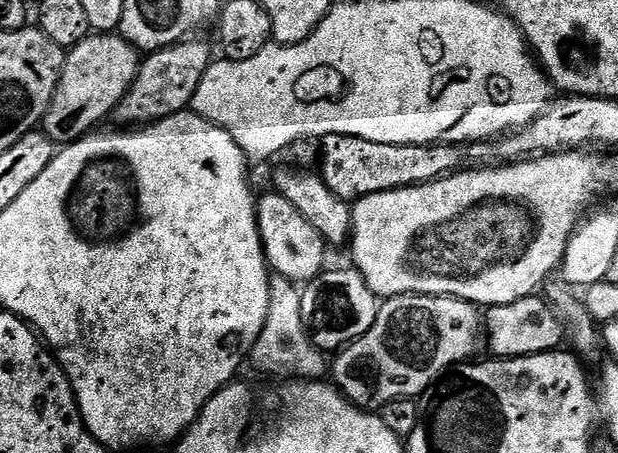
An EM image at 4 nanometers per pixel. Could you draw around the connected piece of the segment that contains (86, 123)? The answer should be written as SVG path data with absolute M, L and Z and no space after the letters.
M92 34L66 53L59 85L41 121L42 131L56 145L66 146L88 135L114 113L139 73L140 53L119 34Z

